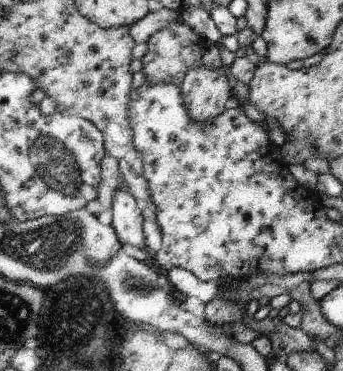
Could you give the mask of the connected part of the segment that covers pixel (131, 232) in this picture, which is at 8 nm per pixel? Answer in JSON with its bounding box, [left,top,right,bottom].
[112,188,148,249]

